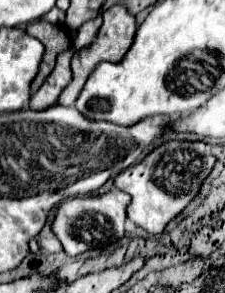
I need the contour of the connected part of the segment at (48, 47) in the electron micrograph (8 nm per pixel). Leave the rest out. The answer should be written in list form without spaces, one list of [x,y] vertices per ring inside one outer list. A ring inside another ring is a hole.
[[[34,21],[34,23],[30,23],[26,27],[26,33],[32,35],[32,37],[36,37],[44,45],[44,57],[40,61],[38,75],[32,81],[34,91],[38,91],[38,87],[44,83],[44,79],[52,71],[54,61],[56,61],[56,55],[62,49],[68,49],[70,47],[70,33],[68,33],[68,27],[66,25],[62,25],[62,23],[54,25],[54,23],[48,23],[48,21]]]

